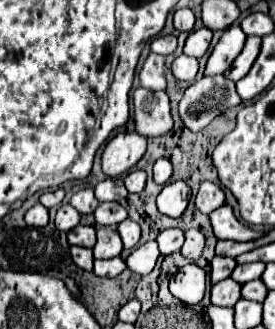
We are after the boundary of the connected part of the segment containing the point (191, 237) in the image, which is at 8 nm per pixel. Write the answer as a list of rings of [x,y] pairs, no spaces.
[[[197,229],[185,231],[185,243],[181,247],[183,257],[187,257],[189,261],[197,261],[203,247],[205,247],[205,235],[201,231],[197,231]]]

